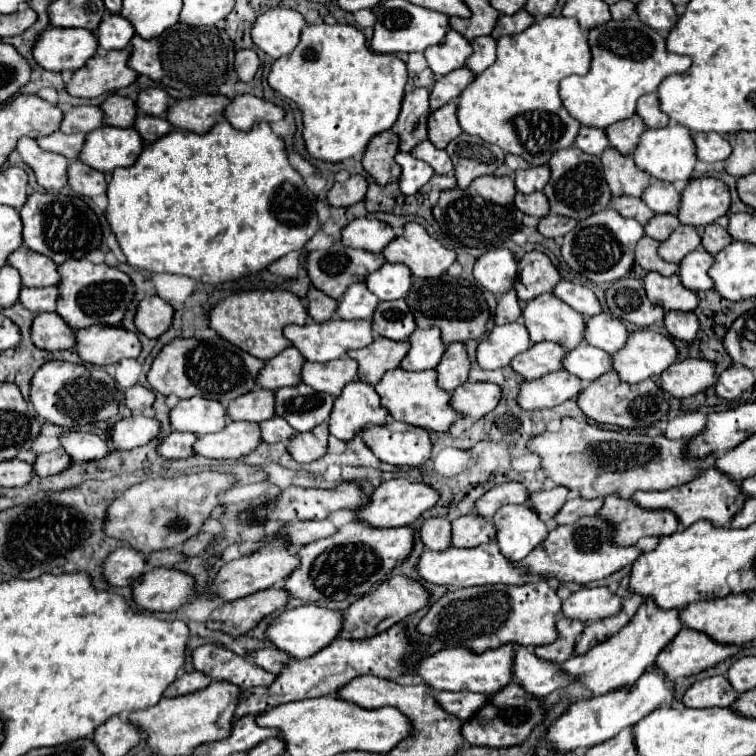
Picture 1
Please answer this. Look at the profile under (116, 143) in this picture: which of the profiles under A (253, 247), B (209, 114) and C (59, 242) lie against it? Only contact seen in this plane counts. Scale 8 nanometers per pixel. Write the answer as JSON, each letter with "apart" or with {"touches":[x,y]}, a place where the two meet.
{"A":{"touches":[130,164]},"B":"apart","C":"apart"}

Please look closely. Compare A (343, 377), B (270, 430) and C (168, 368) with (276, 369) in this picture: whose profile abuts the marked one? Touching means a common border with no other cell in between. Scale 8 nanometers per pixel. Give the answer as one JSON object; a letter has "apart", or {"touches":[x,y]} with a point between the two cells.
{"A":{"touches":[301,371]},"B":"apart","C":{"touches":[257,374]}}

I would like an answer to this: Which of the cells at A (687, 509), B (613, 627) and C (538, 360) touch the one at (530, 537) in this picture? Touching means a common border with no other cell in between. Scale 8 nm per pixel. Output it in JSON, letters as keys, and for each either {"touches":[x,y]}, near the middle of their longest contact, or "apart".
{"A":"apart","B":"apart","C":"apart"}

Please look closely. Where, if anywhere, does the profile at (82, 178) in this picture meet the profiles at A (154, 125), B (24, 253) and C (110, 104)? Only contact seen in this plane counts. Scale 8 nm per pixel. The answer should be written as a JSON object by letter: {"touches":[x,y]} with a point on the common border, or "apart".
{"A":"apart","B":"apart","C":"apart"}

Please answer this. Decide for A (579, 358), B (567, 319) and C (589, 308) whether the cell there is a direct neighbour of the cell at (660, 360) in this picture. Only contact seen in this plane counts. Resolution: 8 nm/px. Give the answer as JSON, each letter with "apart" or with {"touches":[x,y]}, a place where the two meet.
{"A":{"touches":[612,361]},"B":"apart","C":"apart"}

